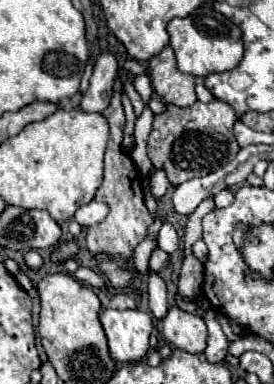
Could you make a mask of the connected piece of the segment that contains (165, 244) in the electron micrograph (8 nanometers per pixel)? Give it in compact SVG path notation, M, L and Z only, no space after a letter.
M168 220L162 222L162 228L160 228L160 234L158 234L158 248L162 248L164 252L172 254L180 248L180 240L178 240L178 234L176 230L172 228L172 224Z

